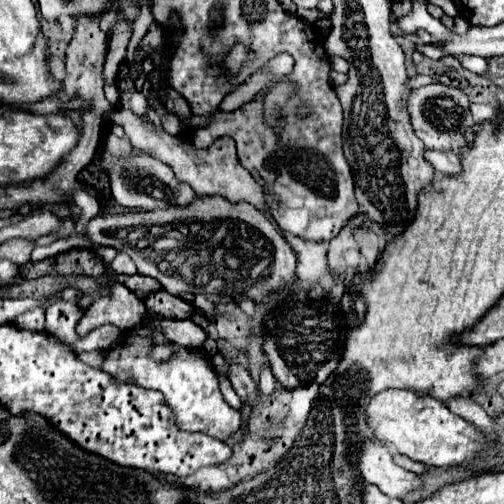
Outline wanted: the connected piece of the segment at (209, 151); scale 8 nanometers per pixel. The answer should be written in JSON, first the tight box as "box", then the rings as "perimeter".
{"box":[107,108,269,214],"perimeter":[[[115,108],[111,114],[107,114],[107,118],[113,120],[115,124],[121,124],[123,126],[123,130],[125,130],[125,134],[131,140],[131,144],[133,144],[135,150],[141,150],[145,154],[151,154],[153,158],[157,158],[157,160],[165,162],[167,166],[171,166],[173,172],[175,172],[175,178],[179,182],[189,184],[195,190],[197,196],[223,196],[231,204],[247,202],[247,204],[255,206],[259,212],[269,214],[263,186],[259,186],[255,182],[255,178],[241,166],[241,162],[237,160],[235,142],[231,138],[217,138],[209,148],[199,150],[199,148],[195,148],[187,140],[179,140],[177,136],[169,136],[163,128],[155,128],[151,132],[147,128],[147,124],[143,124],[141,116],[135,116],[131,110]]]}

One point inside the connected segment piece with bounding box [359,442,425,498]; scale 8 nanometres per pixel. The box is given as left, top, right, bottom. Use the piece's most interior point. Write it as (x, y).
(376, 464)

